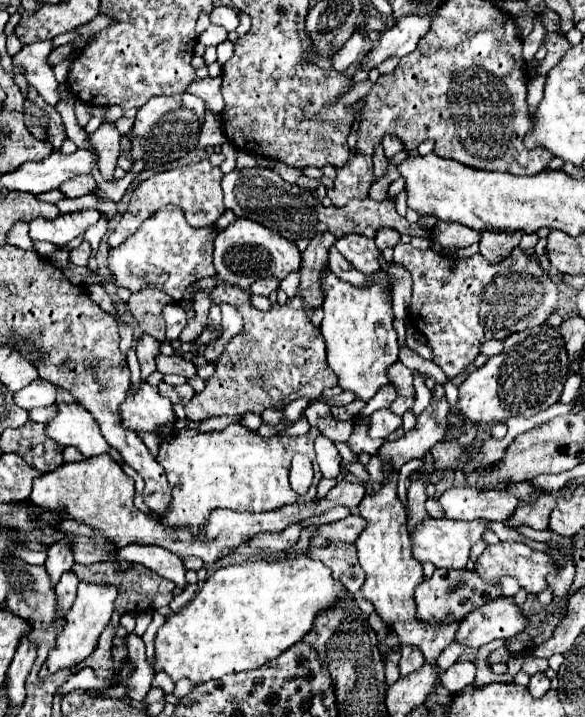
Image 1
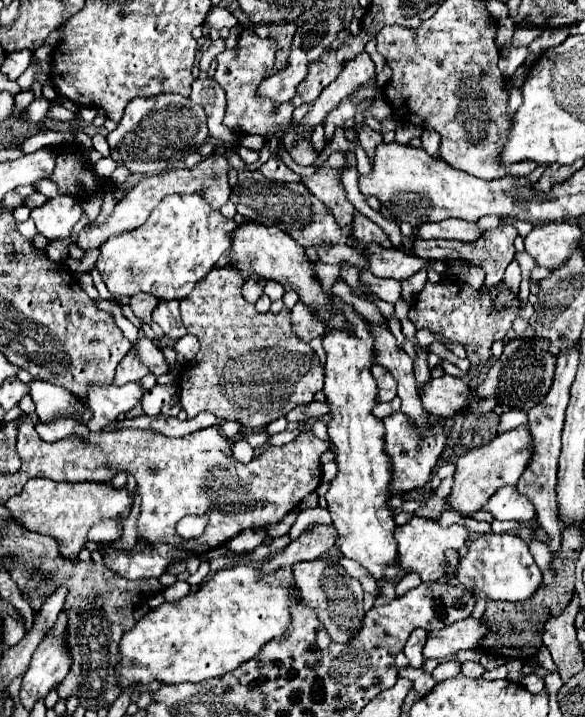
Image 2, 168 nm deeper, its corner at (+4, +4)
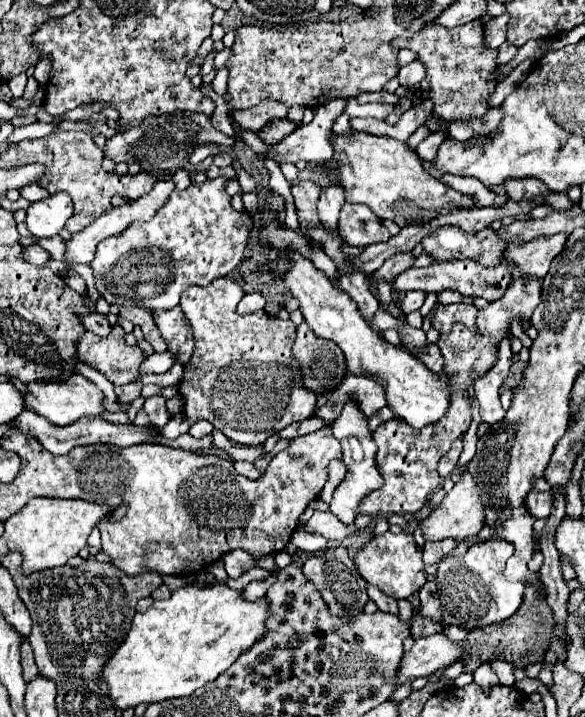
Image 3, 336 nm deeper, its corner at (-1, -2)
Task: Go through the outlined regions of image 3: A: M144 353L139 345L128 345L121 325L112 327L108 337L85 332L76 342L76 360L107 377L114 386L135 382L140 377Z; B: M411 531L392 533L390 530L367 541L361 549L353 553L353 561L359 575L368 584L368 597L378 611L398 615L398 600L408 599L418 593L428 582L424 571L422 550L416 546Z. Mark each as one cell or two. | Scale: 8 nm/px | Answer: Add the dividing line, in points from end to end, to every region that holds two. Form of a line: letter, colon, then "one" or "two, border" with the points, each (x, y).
A: one
B: two, border (368, 584), (376, 586), (384, 594), (397, 600)

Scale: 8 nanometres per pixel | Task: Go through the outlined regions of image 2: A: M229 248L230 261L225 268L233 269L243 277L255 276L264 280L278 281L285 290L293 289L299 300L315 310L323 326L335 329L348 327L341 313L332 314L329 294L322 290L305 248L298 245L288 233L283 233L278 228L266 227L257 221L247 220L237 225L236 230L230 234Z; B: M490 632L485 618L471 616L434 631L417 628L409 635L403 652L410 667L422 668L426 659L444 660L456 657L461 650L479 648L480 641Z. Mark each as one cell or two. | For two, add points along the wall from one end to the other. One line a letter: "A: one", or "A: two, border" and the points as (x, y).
A: one
B: two, border (428, 632), (421, 651), (426, 658)

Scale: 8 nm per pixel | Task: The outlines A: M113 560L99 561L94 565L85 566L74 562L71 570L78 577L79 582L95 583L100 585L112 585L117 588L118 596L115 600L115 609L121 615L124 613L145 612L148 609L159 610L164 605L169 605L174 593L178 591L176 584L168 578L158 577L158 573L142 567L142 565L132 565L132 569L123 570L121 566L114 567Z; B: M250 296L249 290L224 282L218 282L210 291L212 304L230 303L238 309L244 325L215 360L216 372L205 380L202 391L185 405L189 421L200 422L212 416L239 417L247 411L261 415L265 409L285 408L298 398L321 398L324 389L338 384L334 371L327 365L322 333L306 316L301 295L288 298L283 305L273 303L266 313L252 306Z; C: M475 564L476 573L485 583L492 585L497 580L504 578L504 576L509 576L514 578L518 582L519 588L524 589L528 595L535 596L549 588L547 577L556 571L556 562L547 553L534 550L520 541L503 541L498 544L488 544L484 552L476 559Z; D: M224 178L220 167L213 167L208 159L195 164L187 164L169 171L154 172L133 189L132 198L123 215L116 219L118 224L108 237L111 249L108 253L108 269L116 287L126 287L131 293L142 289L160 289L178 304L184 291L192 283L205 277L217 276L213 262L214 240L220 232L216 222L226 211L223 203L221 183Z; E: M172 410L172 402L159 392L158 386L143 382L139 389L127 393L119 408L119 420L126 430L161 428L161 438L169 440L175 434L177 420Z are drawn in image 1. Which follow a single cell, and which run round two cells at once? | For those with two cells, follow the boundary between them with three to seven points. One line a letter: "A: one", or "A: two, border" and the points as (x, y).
A: one
B: one
C: one
D: two, border (214, 225), (194, 227), (187, 222), (176, 204), (168, 203), (118, 246), (111, 248)
E: one

